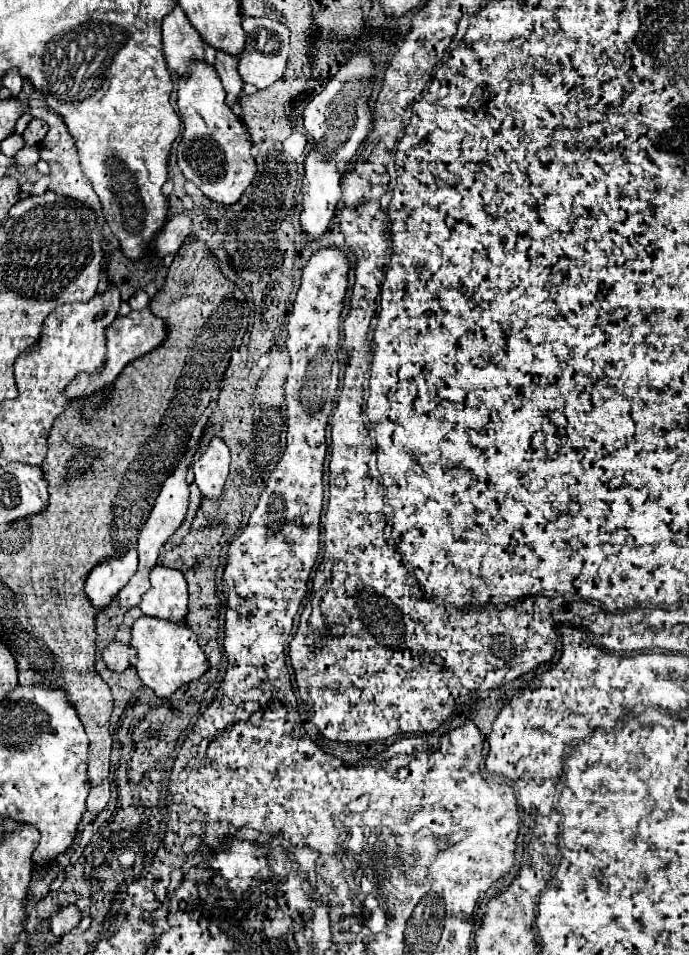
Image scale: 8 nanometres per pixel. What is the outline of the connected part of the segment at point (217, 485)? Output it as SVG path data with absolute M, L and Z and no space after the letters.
M211 438L207 450L193 462L195 484L203 496L221 498L227 474L229 474L229 448L221 438Z

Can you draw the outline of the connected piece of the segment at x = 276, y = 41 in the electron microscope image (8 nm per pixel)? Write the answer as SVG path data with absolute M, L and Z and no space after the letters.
M245 16L243 18L243 30L245 30L245 48L239 56L239 76L243 82L249 82L253 86L267 88L271 86L275 80L279 80L285 72L285 64L287 64L287 54L289 54L289 30L285 24L277 22L277 20L269 20L269 18L251 18Z

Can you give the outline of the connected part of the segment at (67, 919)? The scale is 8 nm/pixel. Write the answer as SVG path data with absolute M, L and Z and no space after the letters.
M65 906L51 914L49 928L55 936L63 936L63 934L71 932L79 924L79 920L81 920L81 912L77 910L77 906Z

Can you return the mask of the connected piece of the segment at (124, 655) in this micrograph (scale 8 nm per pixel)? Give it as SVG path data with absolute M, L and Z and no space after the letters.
M111 642L105 650L103 650L103 662L107 664L107 668L111 672L125 672L125 668L129 666L129 660L135 656L135 650L131 646L125 646L121 642Z

